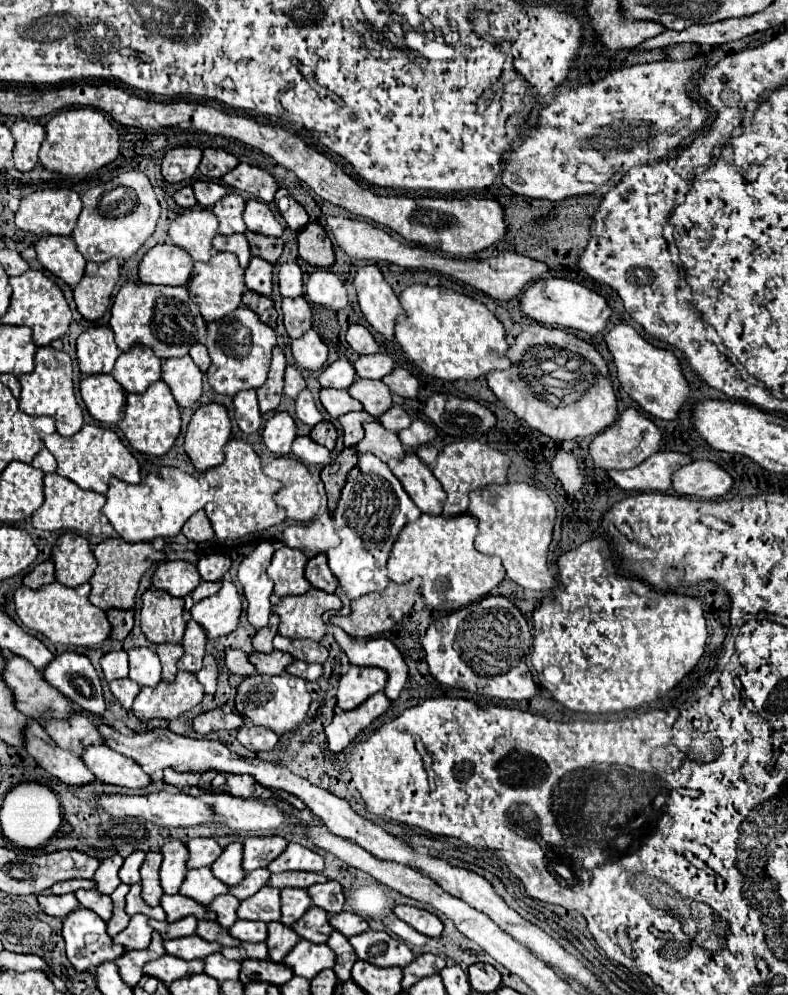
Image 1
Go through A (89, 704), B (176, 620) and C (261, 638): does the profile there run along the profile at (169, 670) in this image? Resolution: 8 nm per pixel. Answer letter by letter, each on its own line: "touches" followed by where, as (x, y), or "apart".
A: apart
B: touches (167, 642)
C: apart

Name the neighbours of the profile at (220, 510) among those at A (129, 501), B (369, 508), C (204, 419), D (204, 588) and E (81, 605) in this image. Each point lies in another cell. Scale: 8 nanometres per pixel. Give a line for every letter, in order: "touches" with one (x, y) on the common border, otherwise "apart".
A: touches (210, 524)
B: apart
C: touches (223, 459)
D: apart
E: apart

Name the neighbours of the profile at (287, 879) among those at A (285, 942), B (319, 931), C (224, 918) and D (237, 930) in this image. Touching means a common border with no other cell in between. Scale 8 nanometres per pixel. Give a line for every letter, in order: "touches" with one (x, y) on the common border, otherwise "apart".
A: apart
B: apart
C: apart
D: apart

